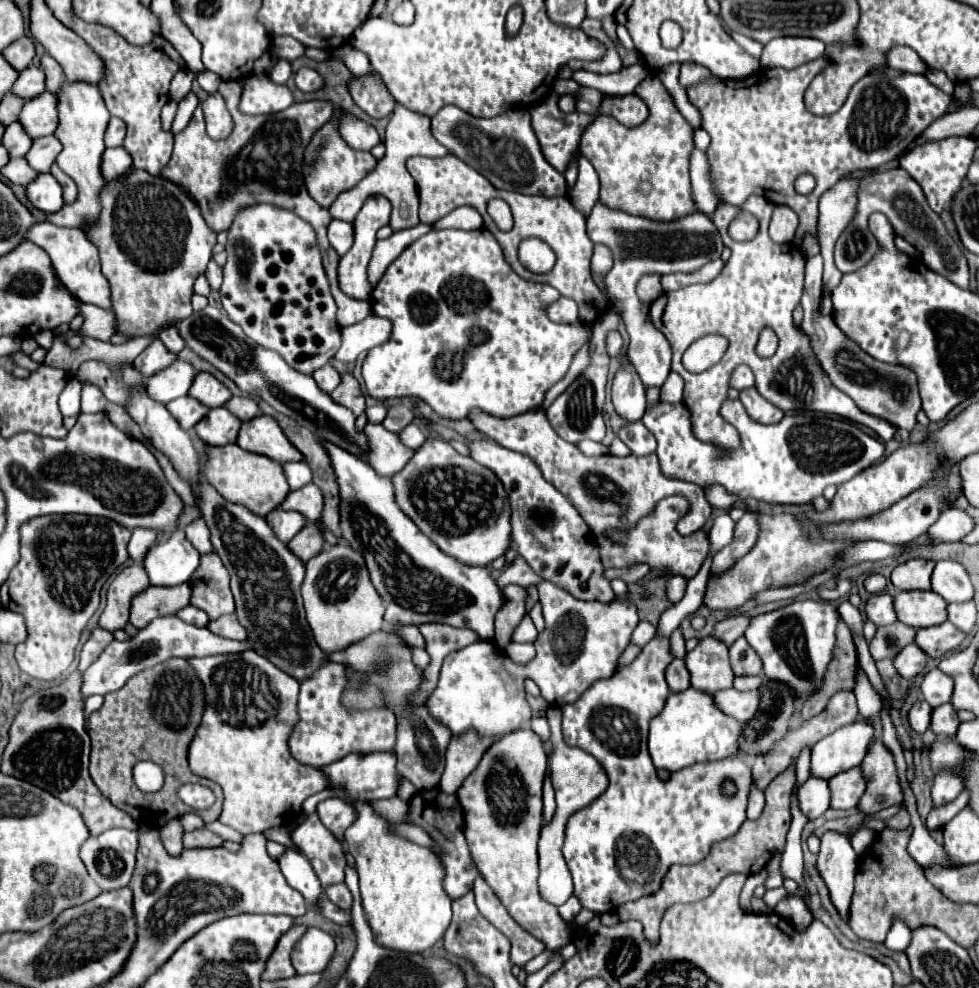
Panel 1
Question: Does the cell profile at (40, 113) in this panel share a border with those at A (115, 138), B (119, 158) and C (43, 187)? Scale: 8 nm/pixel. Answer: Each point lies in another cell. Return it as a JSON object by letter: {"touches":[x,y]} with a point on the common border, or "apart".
{"A":"apart","B":"apart","C":"apart"}

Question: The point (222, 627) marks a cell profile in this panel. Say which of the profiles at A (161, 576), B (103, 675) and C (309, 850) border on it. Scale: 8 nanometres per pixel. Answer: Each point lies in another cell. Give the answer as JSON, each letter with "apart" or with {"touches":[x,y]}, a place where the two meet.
{"A":"apart","B":{"touches":[214,632]},"C":"apart"}

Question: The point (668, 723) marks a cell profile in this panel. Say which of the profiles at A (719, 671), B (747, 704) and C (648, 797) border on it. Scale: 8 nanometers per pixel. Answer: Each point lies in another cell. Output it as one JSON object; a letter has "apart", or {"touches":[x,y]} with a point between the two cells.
{"A":{"touches":[701,691]},"B":{"touches":[723,713]},"C":{"touches":[648,733]}}

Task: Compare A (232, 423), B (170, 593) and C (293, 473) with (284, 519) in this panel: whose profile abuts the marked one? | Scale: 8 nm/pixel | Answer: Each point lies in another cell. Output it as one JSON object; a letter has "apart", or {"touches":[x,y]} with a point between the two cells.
{"A":"apart","B":"apart","C":"apart"}

